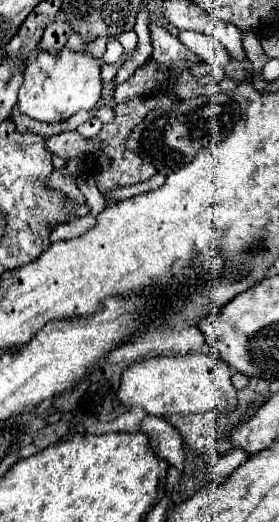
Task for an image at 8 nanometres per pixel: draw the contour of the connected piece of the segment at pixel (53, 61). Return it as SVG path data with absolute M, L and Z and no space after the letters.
M69 48L61 52L39 52L25 68L25 82L19 88L19 108L33 120L55 124L71 118L79 110L93 110L101 98L101 88L99 60L91 54Z

